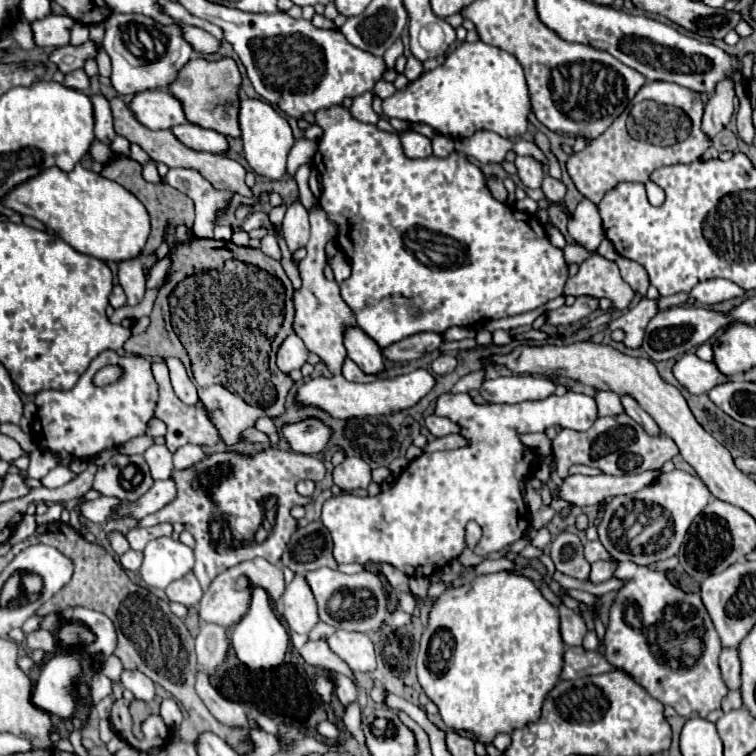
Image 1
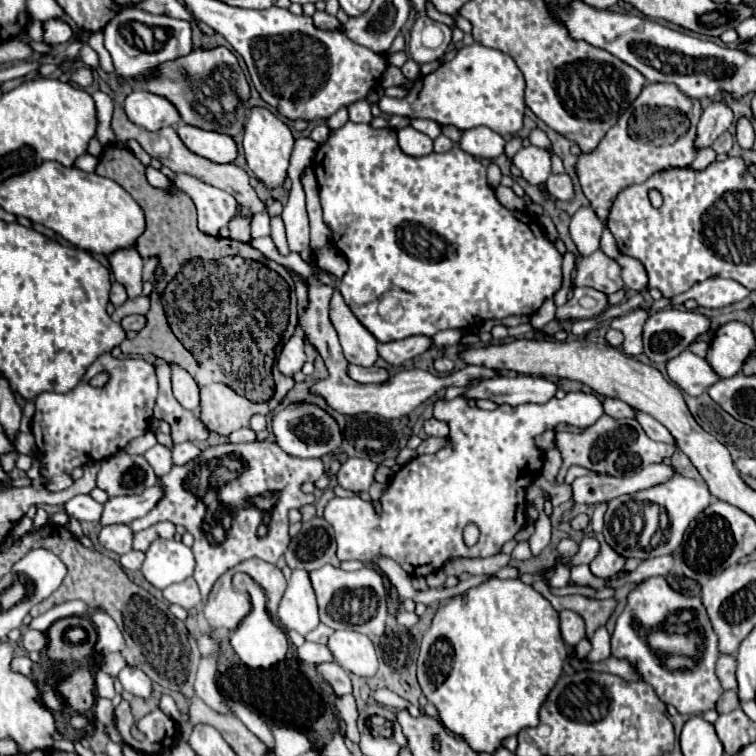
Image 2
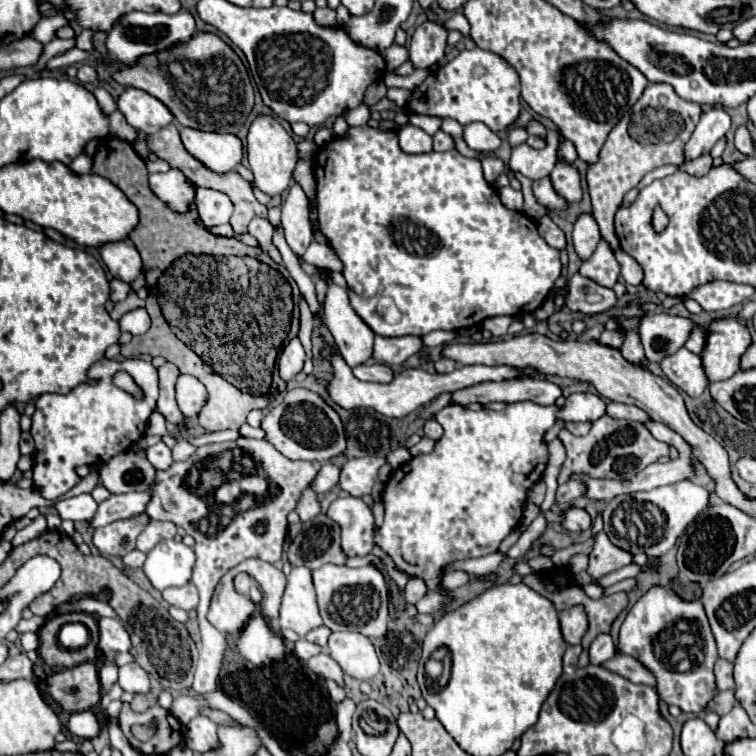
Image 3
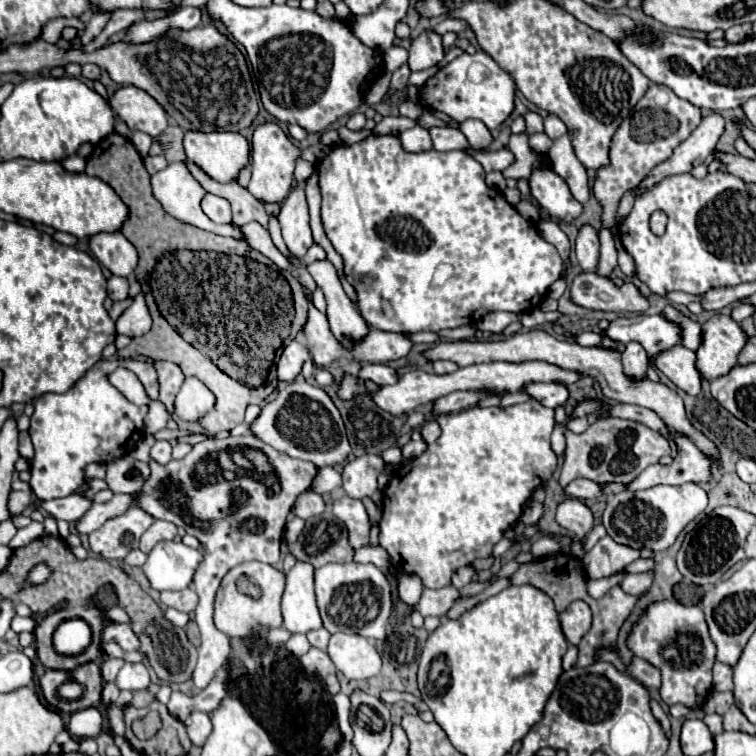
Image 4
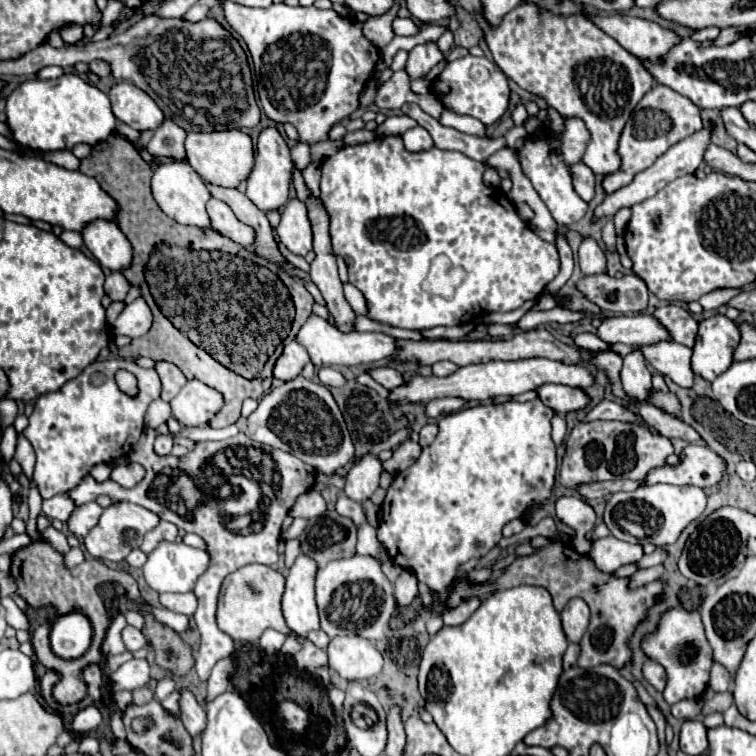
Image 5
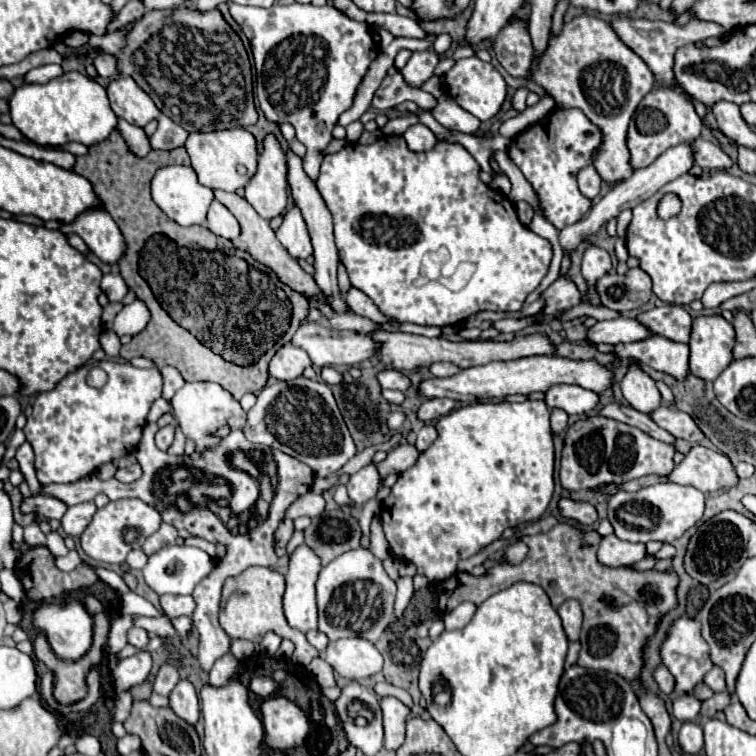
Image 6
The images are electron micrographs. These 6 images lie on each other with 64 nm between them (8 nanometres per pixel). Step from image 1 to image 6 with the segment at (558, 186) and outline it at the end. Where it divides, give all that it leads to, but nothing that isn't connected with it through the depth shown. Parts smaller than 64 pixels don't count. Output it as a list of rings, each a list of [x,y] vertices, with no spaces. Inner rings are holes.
[[[588,166],[588,168],[580,170],[578,184],[580,184],[580,192],[584,192],[584,196],[588,196],[588,198],[596,198],[596,196],[600,194],[602,178],[600,178],[600,174],[596,172],[594,166]]]

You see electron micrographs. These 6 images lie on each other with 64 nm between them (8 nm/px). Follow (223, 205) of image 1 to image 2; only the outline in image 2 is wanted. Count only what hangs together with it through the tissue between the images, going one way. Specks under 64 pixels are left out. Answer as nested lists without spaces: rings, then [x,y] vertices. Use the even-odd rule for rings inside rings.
[[[162,166],[160,172],[172,178],[176,188],[186,192],[194,200],[198,208],[198,228],[204,234],[218,236],[218,230],[228,226],[230,218],[234,216],[234,196],[228,196],[228,192],[216,190],[210,184],[196,180],[194,176],[176,174],[166,166]]]

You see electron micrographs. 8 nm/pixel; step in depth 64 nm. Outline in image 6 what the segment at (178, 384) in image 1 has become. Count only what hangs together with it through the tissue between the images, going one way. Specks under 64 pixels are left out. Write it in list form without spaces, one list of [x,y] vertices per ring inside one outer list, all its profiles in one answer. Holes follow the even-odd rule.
[[[216,382],[184,384],[172,398],[172,410],[174,410],[174,418],[180,426],[180,430],[184,432],[184,436],[194,442],[196,452],[214,450],[222,442],[222,438],[214,436],[218,428],[228,426],[230,430],[238,430],[238,428],[244,428],[244,424],[246,424],[246,412],[242,410],[240,402]]]

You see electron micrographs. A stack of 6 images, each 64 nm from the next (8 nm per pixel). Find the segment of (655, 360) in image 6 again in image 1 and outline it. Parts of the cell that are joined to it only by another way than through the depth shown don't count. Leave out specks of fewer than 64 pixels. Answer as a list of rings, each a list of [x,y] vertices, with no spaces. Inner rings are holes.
[[[690,352],[676,360],[672,374],[690,394],[706,394],[716,384],[724,384],[724,380],[728,380],[728,376],[724,376],[712,362],[704,362]]]

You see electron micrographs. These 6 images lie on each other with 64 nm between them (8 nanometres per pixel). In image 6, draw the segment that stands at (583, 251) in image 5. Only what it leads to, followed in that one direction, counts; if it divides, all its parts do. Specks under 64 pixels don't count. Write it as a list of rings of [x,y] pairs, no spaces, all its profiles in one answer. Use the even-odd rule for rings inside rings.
[[[592,246],[584,252],[584,258],[582,258],[582,276],[586,280],[586,286],[588,286],[588,300],[590,300],[590,306],[602,306],[600,302],[600,296],[596,292],[596,282],[612,268],[612,260],[610,260],[610,254],[606,250],[600,250],[598,246]]]

